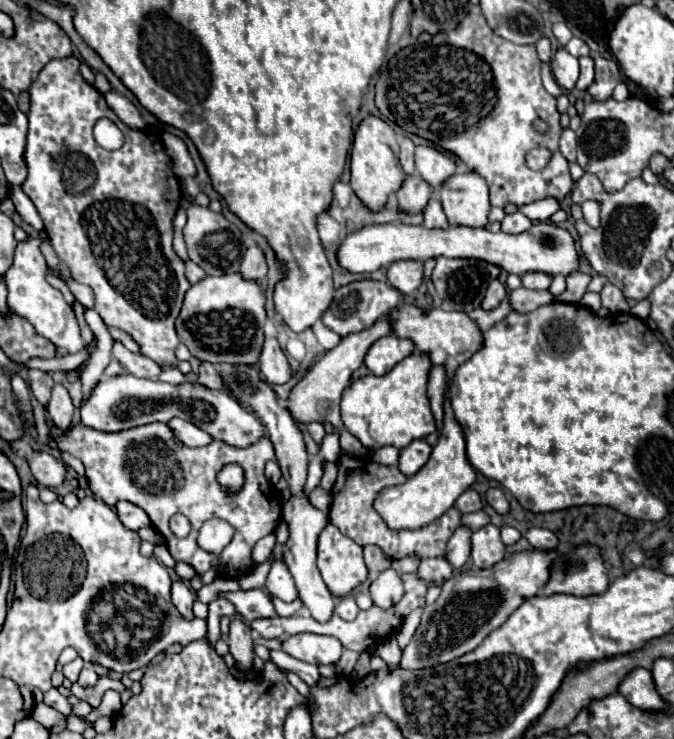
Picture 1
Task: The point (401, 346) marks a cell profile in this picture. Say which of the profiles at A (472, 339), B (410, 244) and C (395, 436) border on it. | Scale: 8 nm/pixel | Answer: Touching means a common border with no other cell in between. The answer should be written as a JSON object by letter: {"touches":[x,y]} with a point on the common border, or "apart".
{"A":{"touches":[406,338]},"B":"apart","C":{"touches":[394,366]}}

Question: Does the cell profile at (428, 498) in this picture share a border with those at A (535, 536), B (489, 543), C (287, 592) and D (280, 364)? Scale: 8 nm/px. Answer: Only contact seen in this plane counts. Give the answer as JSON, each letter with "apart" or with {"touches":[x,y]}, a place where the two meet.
{"A":"apart","B":"apart","C":"apart","D":"apart"}

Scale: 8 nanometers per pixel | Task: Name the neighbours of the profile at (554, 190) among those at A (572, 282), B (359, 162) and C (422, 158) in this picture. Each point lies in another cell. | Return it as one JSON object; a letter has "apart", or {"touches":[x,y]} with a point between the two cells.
{"A":"apart","B":{"touches":[389,123]},"C":{"touches":[441,149]}}

